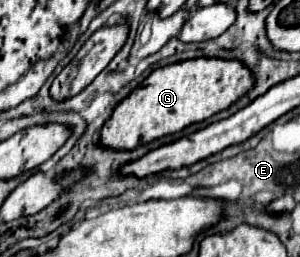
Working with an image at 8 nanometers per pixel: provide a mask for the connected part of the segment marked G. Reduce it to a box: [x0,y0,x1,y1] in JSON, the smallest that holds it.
[100,59,254,151]

